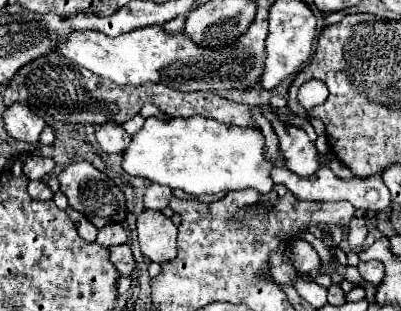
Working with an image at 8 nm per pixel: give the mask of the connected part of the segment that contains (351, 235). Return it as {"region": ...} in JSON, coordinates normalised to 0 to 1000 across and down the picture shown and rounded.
{"region":[[[883,695],[868,720],[868,778],[873,791],[903,791],[908,765],[918,752],[918,733],[913,733],[913,701],[908,695]]]}

